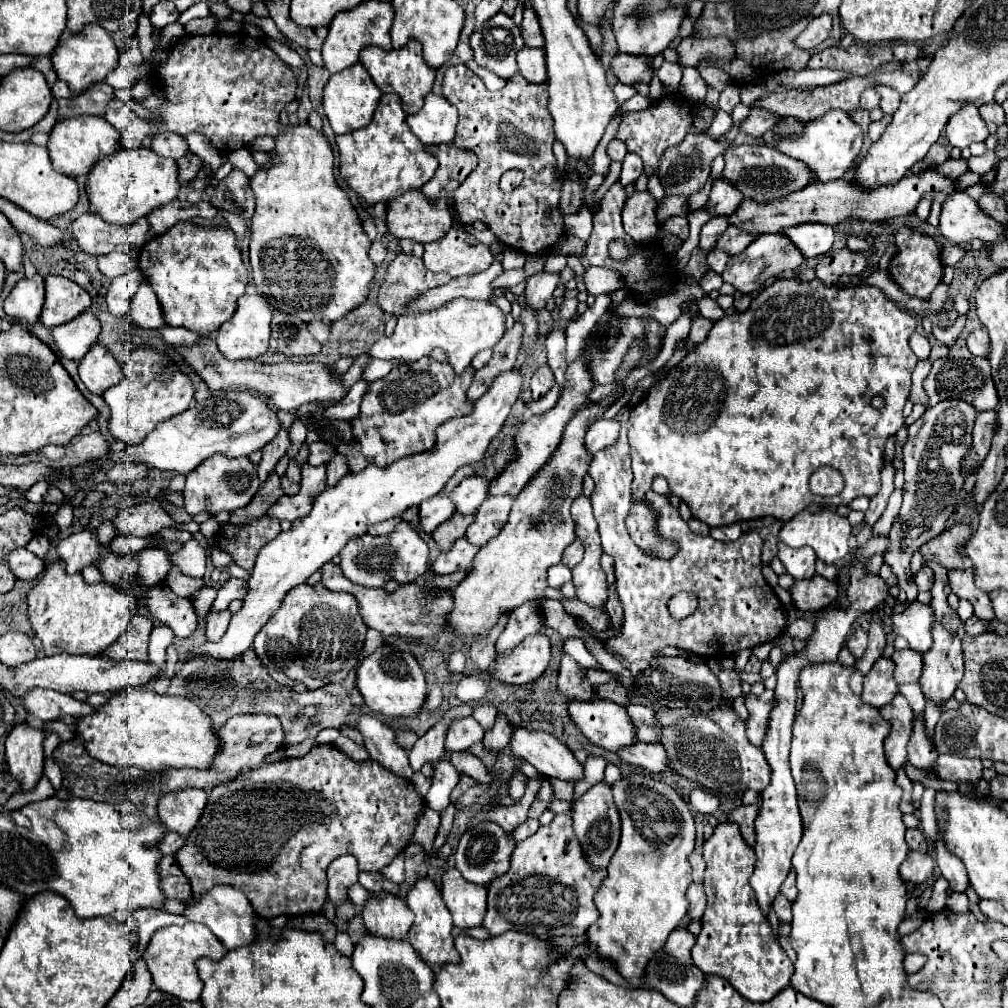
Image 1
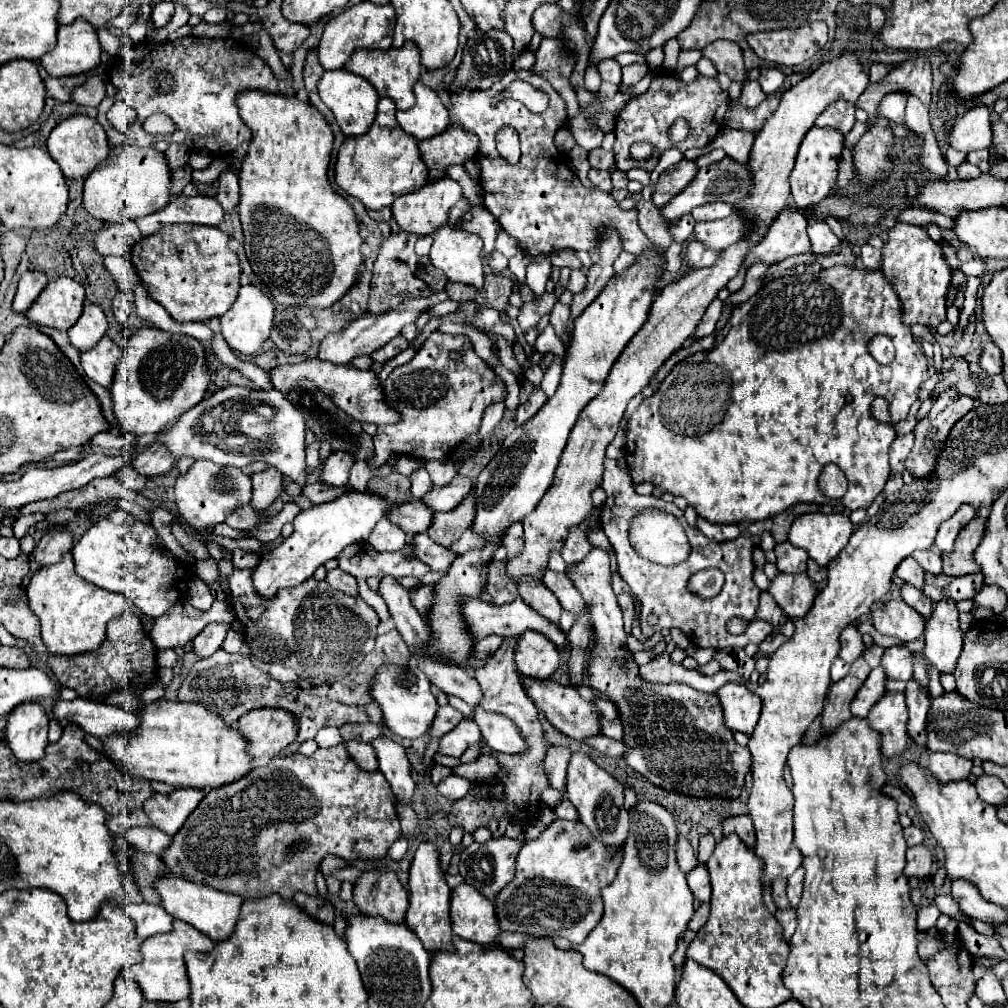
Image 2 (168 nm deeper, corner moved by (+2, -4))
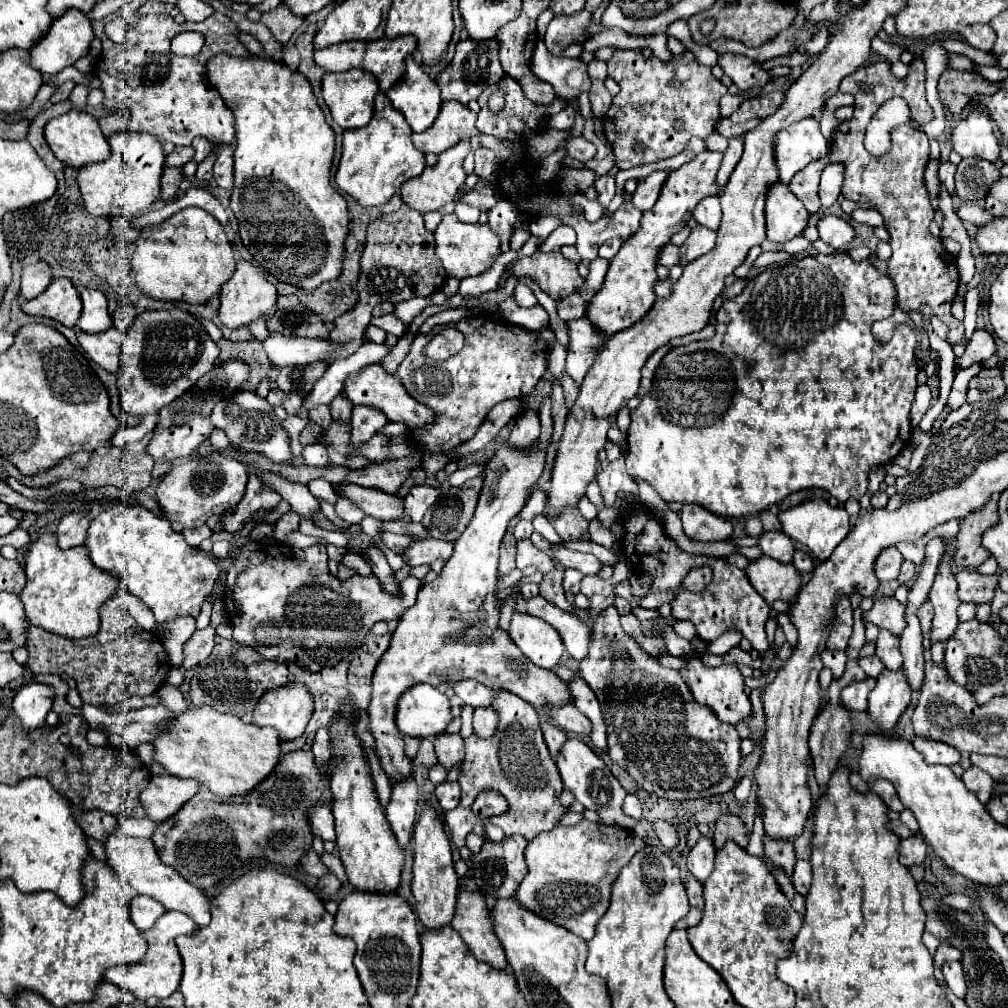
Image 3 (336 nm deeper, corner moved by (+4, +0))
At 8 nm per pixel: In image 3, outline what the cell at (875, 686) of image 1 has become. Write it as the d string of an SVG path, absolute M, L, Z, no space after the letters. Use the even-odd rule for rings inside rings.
M867 677L859 683L851 683L847 685L843 691L841 691L841 701L843 705L849 709L849 711L865 711L867 707L867 695L871 693L871 689L875 687L875 679L873 677Z

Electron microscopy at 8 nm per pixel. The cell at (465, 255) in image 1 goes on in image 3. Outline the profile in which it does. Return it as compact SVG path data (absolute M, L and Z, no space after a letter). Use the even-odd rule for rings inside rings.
M447 213L435 229L435 253L447 275L465 279L469 275L481 275L491 267L491 259L499 255L499 237L489 229L489 225L461 223L455 213Z

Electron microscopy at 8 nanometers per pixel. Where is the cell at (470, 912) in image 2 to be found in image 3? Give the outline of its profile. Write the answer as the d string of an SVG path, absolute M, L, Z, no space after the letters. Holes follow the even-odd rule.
M459 891L457 911L451 927L461 935L477 959L497 969L507 969L505 951L499 943L499 937L495 935L485 897L479 891Z

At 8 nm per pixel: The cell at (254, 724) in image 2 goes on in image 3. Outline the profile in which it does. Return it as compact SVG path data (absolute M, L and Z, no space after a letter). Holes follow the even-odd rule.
M287 685L267 691L255 711L253 723L259 727L273 727L281 741L293 741L303 735L313 713L313 699L305 685Z

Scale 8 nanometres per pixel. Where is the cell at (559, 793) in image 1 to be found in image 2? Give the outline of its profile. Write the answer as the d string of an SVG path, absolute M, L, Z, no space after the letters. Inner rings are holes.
M549 745L547 757L545 757L545 773L547 773L549 781L551 781L551 787L565 789L569 759L571 759L571 751L567 747Z

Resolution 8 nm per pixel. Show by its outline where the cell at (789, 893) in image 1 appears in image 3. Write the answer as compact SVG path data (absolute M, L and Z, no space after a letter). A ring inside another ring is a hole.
M797 861L793 871L793 887L799 895L807 895L809 883L811 883L811 863L809 861Z

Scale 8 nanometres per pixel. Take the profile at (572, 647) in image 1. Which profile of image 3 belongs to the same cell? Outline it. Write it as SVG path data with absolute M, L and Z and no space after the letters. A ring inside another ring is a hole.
M567 569L567 571L565 571L565 577L563 577L563 591L577 595L577 593L579 593L579 581L581 581L581 577L583 577L583 575L581 575L579 571Z

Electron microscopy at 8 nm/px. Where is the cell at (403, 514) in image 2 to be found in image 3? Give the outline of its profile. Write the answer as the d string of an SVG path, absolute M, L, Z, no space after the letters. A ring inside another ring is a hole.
M343 485L341 497L355 501L365 515L371 515L379 521L397 521L405 515L403 499L379 489L365 489L357 485Z

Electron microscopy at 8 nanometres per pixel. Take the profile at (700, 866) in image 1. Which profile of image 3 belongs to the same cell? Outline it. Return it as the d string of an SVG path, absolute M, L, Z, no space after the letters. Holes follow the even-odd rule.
M655 821L653 829L655 829L655 833L657 833L657 837L665 849L675 849L679 845L679 835L671 823Z

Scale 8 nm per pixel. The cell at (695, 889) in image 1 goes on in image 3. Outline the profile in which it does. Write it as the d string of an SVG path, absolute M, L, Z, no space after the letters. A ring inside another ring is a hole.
M701 837L699 843L687 855L687 869L699 883L705 883L713 871L713 859L715 859L713 843L707 837Z

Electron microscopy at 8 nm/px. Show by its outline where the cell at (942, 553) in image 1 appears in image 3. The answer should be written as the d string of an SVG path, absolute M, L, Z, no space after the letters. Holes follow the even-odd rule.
M991 499L981 511L975 511L973 515L967 515L961 521L961 529L957 535L957 551L951 559L957 567L979 567L989 559L989 551L983 551L981 547L981 535L997 523L997 501Z

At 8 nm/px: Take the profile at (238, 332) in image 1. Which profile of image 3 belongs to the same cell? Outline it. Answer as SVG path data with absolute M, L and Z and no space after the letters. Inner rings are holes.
M241 261L237 263L237 269L229 283L225 283L225 289L221 291L221 307L219 307L219 319L229 329L239 329L243 325L249 325L257 321L259 317L265 317L273 311L277 303L277 289L275 285L265 277L263 271L255 269L251 263Z

